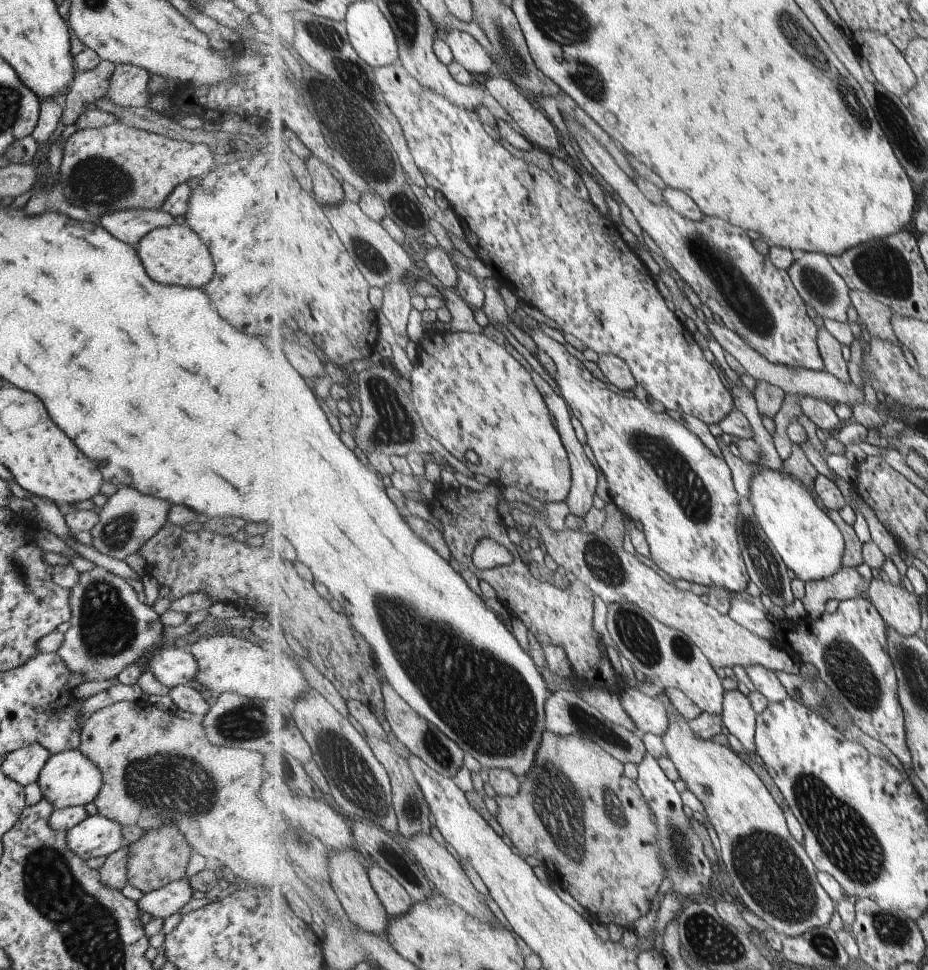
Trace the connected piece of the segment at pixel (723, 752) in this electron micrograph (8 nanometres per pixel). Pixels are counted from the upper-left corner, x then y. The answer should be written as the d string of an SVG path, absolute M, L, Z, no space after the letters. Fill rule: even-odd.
M669 703L666 707L670 725L661 739L667 756L678 768L680 778L686 784L687 790L701 802L718 836L721 858L729 872L729 877L746 908L755 913L781 937L798 937L812 928L827 927L835 914L836 903L819 882L819 870L810 853L807 852L804 843L800 843L791 834L784 810L777 804L773 794L767 790L763 780L728 744L700 738L691 730L689 719L678 713L673 704Z

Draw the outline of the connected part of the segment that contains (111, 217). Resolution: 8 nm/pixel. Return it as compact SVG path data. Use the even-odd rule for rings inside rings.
M119 209L111 211L110 213L100 214L97 218L97 222L100 223L102 228L105 228L111 236L115 236L117 240L130 244L134 249L137 246L137 242L142 236L145 236L150 230L167 226L173 223L174 217L168 212L163 212L159 209Z

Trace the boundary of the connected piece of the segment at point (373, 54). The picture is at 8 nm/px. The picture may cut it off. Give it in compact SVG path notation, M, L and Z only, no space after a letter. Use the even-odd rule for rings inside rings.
M376 1L354 2L345 24L360 57L374 69L400 62L398 35Z

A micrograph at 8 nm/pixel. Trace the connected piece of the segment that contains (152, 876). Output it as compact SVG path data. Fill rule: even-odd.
M163 823L158 827L143 830L143 835L127 844L126 882L140 890L142 894L164 887L171 881L180 881L185 876L185 866L192 848L186 838L173 823Z

